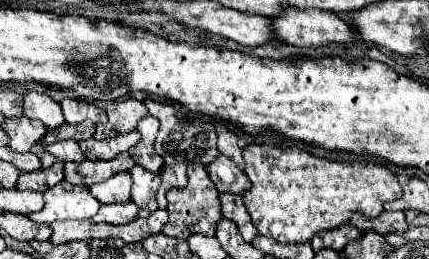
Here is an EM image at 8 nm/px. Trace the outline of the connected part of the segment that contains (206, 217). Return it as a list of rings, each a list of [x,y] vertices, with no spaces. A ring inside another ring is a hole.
[[[201,163],[189,165],[187,177],[189,177],[189,183],[185,189],[169,189],[167,191],[169,221],[163,227],[163,235],[183,239],[183,241],[187,241],[191,233],[201,233],[201,235],[213,237],[217,221],[223,217],[221,207],[219,207],[219,193],[215,191],[215,187],[213,187],[213,183]]]

